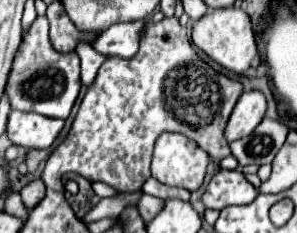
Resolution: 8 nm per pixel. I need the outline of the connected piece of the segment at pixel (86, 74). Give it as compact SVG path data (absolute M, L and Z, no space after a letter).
M80 42L76 48L76 53L80 57L81 62L81 81L83 85L91 85L95 75L97 75L97 69L107 61L105 55L99 55L91 49L89 43Z

